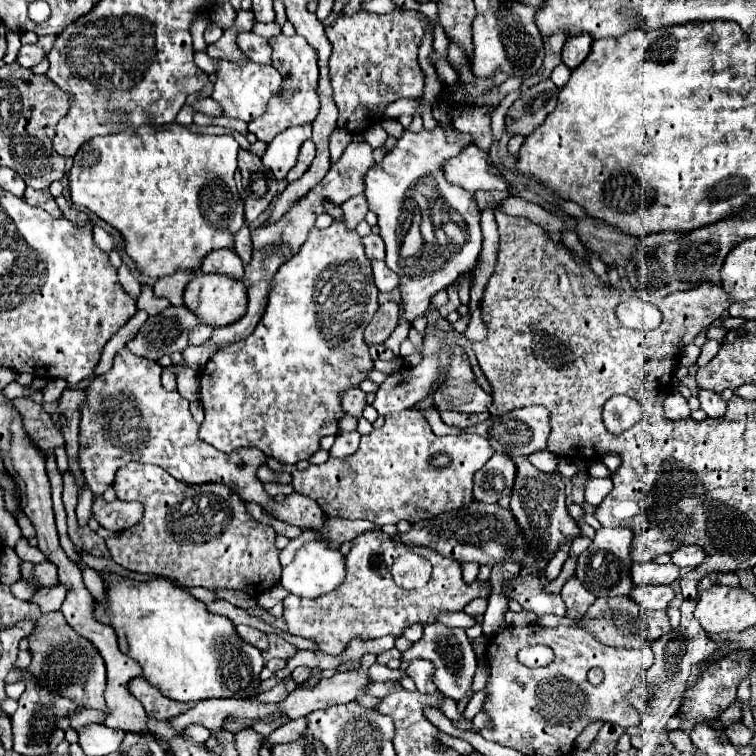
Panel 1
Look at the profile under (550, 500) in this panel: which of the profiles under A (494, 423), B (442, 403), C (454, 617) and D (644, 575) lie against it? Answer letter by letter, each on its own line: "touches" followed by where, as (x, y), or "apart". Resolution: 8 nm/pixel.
A: touches (518, 454)
B: apart
C: apart
D: apart

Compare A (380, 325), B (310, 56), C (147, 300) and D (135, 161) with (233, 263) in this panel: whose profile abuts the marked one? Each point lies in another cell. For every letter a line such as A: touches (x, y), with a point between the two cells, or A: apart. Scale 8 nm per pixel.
A: apart
B: apart
C: apart
D: touches (212, 250)

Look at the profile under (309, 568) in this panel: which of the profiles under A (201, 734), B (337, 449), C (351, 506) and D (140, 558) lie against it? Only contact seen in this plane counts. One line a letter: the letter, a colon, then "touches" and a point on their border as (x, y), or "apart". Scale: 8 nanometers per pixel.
A: apart
B: apart
C: apart
D: touches (280, 575)

